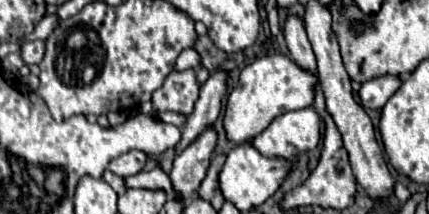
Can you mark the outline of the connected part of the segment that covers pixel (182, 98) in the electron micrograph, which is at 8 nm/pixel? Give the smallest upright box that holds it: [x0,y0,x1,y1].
[153,71,201,117]

